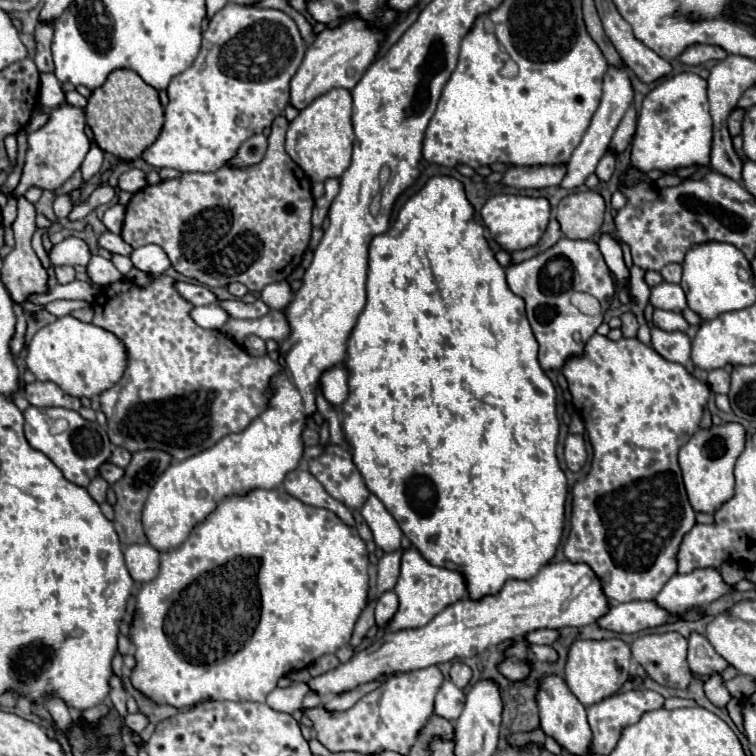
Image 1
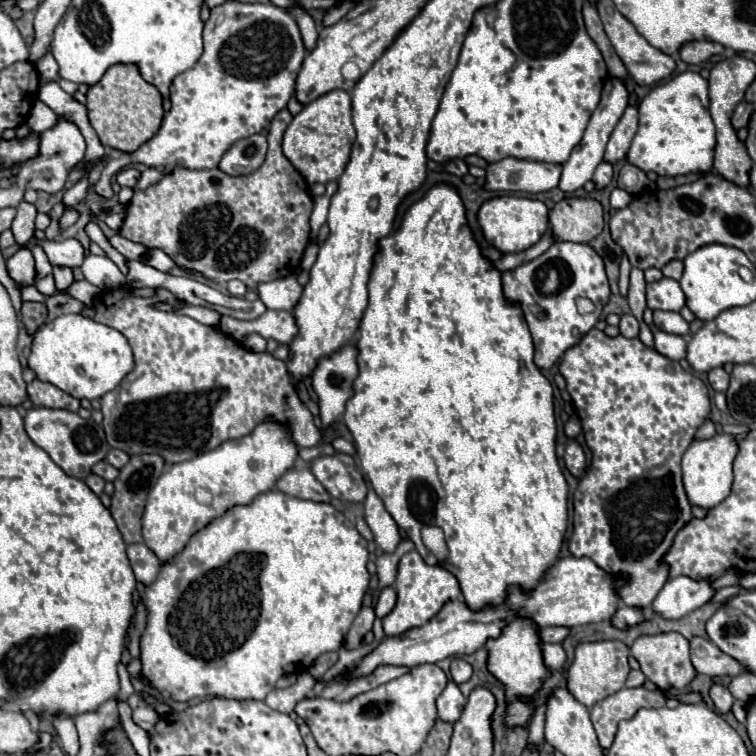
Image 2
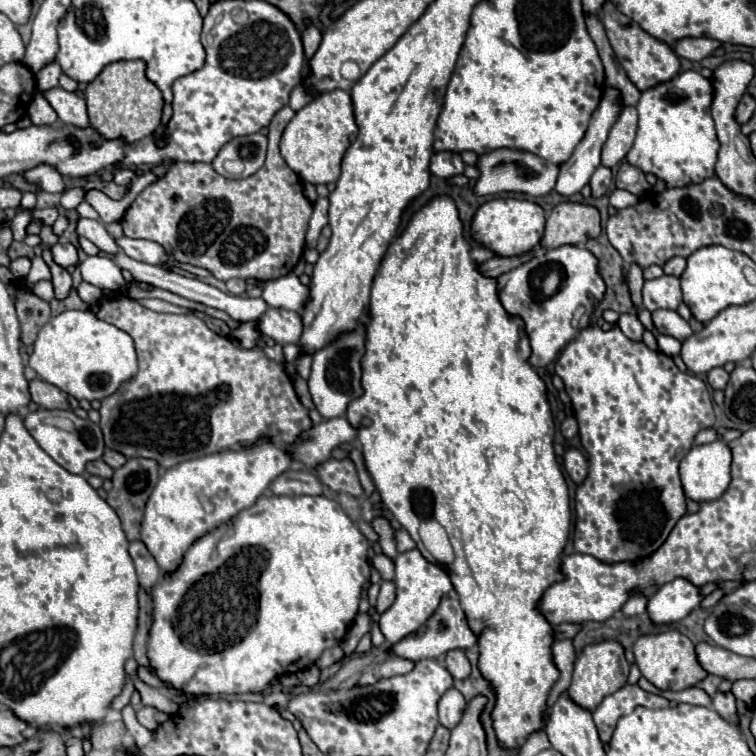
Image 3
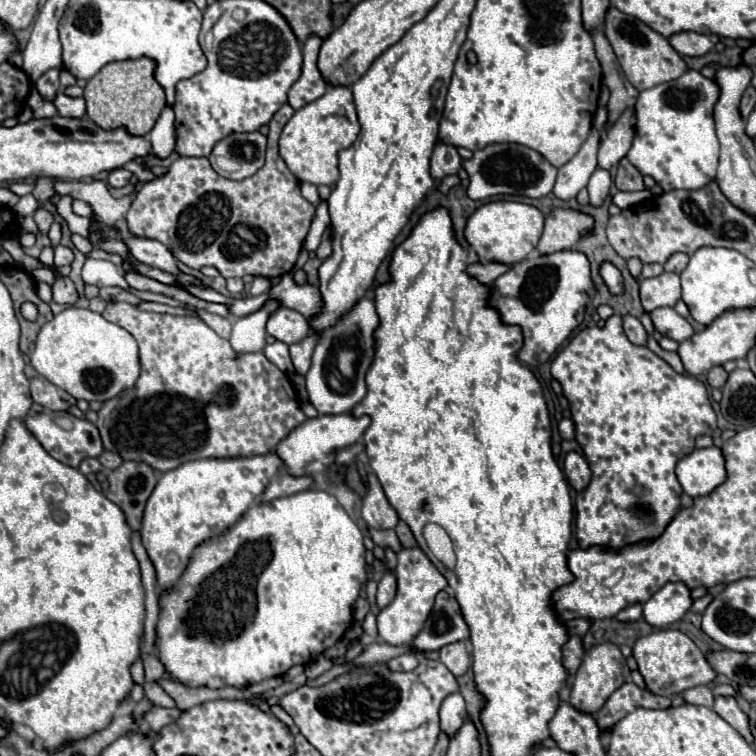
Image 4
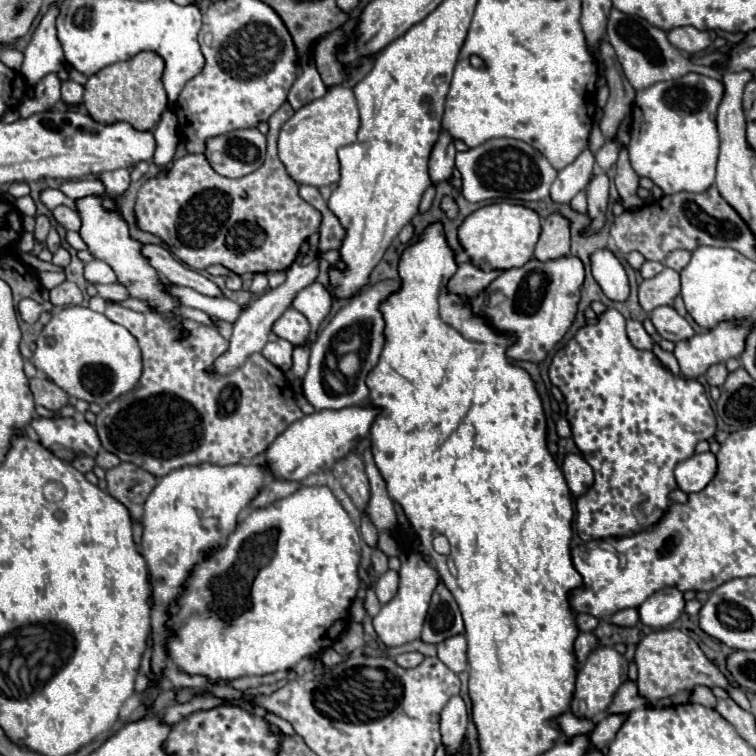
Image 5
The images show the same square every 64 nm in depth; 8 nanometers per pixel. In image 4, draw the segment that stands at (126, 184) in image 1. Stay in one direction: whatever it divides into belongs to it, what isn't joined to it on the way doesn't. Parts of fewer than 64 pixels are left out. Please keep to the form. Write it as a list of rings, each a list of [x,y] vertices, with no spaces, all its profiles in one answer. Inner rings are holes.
[[[118,168],[118,170],[112,170],[112,172],[110,172],[108,182],[110,182],[110,186],[120,188],[120,186],[126,186],[126,184],[130,182],[130,178],[132,178],[132,172],[128,172],[128,170],[124,170],[124,168]]]

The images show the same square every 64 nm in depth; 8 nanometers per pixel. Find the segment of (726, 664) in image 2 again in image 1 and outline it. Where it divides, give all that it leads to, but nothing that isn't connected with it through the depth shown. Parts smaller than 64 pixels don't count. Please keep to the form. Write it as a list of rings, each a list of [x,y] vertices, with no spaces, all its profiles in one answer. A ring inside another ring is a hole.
[[[692,634],[688,642],[692,642],[692,646],[688,648],[688,666],[694,674],[710,676],[714,672],[722,672],[728,666],[728,662],[720,654],[716,654],[706,636]]]

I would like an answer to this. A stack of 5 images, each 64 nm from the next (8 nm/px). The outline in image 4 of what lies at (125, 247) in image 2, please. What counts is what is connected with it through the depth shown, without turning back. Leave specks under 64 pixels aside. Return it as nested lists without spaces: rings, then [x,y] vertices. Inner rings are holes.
[[[128,238],[124,240],[124,244],[128,244],[128,252],[132,258],[136,258],[138,262],[142,264],[148,264],[152,268],[160,268],[160,270],[166,270],[170,274],[176,274],[178,282],[182,284],[190,284],[190,282],[196,282],[200,284],[200,280],[192,278],[192,276],[186,276],[182,272],[178,272],[176,268],[176,258],[172,256],[172,252],[160,244],[158,240],[148,240],[148,238]]]

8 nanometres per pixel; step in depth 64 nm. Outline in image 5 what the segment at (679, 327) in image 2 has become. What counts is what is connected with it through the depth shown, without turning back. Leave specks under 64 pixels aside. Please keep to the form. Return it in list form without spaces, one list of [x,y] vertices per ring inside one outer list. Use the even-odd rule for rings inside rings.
[[[660,306],[660,308],[656,308],[650,314],[650,320],[656,326],[658,334],[662,338],[666,338],[666,340],[672,340],[672,342],[686,340],[686,338],[690,338],[694,334],[692,326],[672,306]]]

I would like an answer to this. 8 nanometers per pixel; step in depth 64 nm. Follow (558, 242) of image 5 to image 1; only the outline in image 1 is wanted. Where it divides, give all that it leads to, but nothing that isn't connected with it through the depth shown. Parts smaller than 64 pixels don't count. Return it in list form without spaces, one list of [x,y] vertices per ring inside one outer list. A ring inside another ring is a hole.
[[[594,190],[574,192],[574,194],[568,194],[558,204],[556,218],[562,226],[562,232],[568,238],[586,240],[600,232],[604,208],[606,208],[606,202],[598,192]]]

